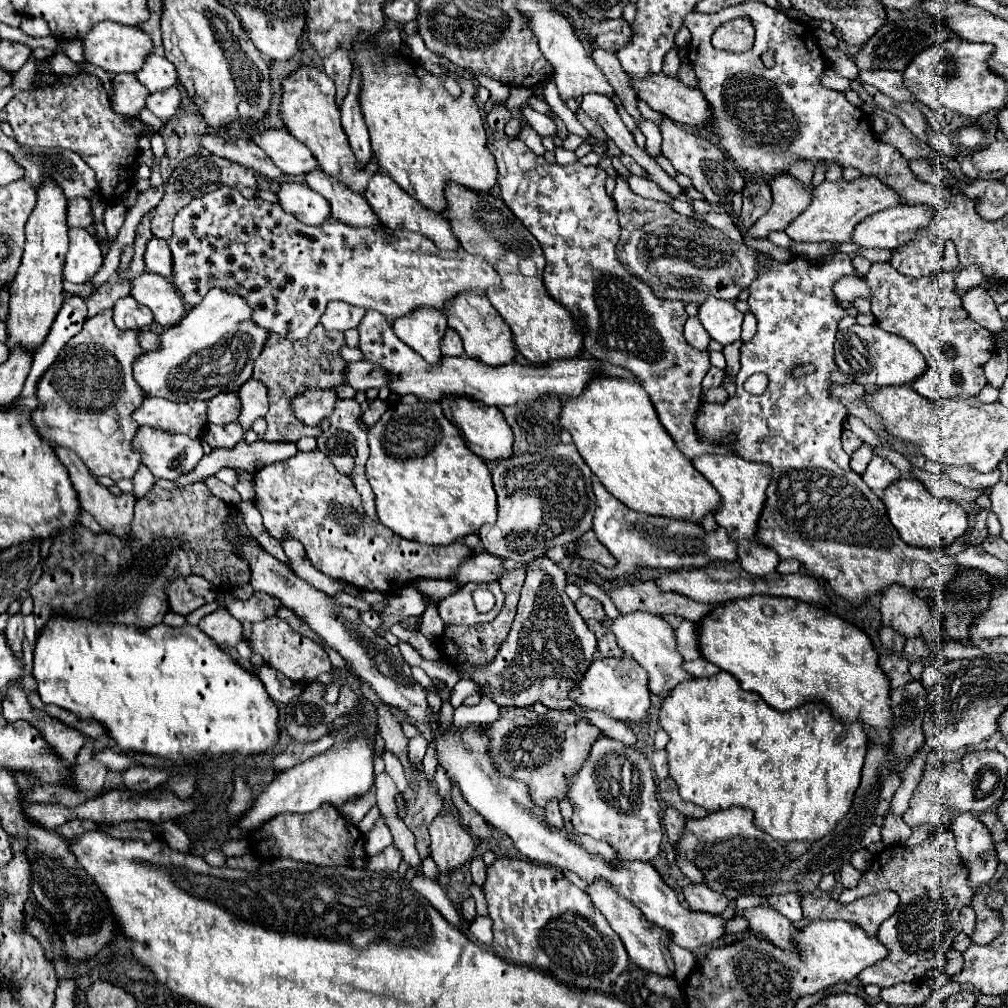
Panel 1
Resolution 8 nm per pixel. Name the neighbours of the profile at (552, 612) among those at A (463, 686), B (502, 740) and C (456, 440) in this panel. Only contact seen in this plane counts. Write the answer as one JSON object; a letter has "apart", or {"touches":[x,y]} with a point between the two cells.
{"A":{"touches":[472,681]},"B":{"touches":[516,706]},"C":"apart"}

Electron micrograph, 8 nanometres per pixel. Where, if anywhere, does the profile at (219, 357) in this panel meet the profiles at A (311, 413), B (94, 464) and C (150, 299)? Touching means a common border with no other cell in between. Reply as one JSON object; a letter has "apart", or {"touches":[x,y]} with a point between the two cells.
{"A":"apart","B":{"touches":[135,378]},"C":{"touches":[179,322]}}

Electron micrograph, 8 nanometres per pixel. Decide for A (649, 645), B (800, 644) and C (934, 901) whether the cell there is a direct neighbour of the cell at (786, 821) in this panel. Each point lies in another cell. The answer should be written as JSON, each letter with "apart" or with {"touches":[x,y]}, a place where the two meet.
{"A":{"touches":[677,684]},"B":{"touches":[797,707]},"C":"apart"}

